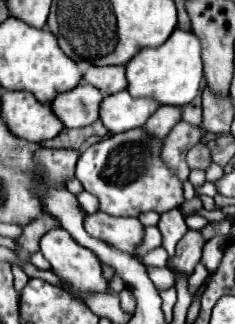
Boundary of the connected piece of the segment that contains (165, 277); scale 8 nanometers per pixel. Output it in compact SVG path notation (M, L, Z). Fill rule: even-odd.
M148 268L148 276L158 290L166 290L166 288L174 286L172 272L168 272L168 268Z

